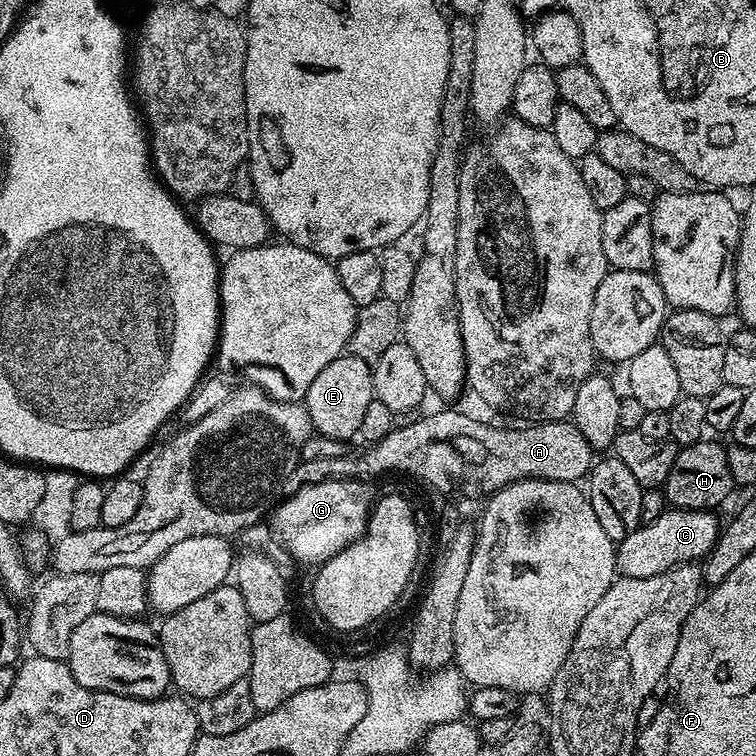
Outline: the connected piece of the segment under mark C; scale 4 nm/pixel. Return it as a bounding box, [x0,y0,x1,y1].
[616,507,722,578]

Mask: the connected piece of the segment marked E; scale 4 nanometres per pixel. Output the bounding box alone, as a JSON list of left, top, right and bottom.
[302,354,374,442]

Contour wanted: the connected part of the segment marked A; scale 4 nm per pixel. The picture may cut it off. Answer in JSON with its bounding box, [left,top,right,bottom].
[278,412,594,498]

